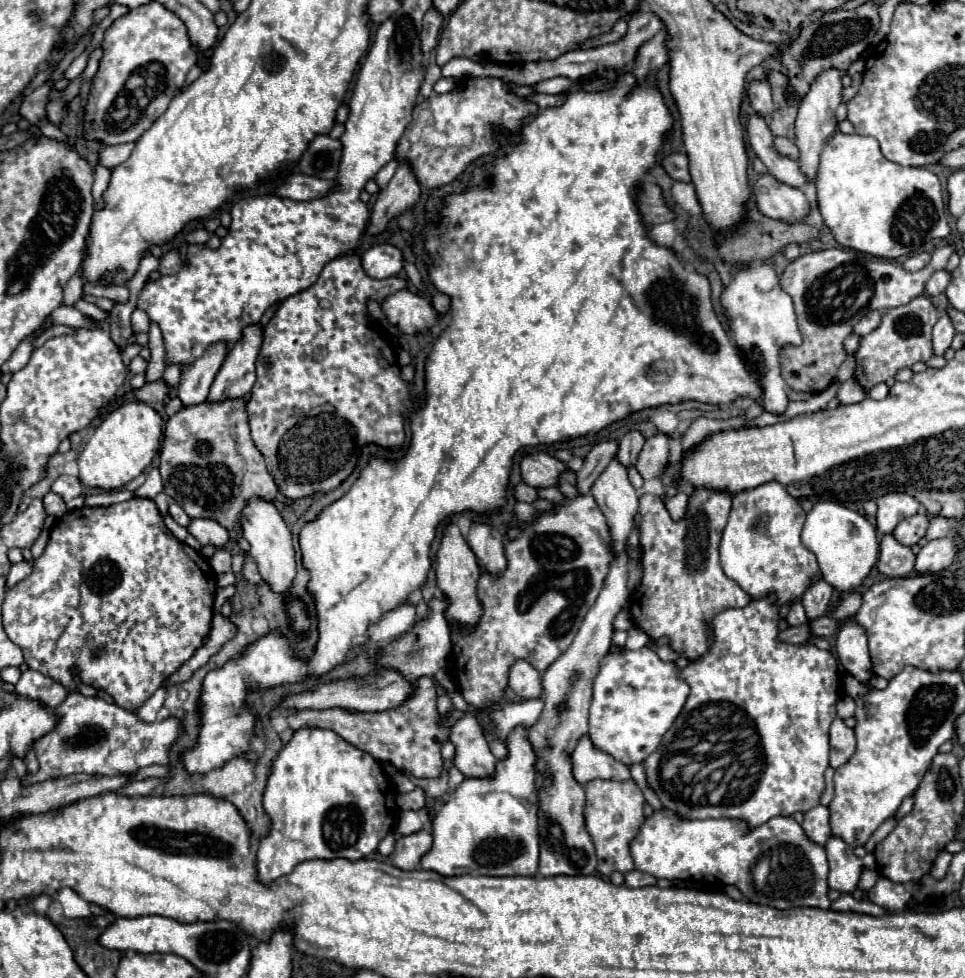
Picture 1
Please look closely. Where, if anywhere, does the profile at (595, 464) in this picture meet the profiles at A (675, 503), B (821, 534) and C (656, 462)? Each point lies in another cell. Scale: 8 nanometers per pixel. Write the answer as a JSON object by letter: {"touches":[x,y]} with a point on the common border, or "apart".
{"A":"apart","B":"apart","C":"apart"}

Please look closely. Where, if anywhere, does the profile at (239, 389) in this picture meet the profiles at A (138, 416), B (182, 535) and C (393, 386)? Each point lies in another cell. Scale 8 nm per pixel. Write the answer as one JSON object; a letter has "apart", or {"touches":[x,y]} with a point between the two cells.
{"A":"apart","B":"apart","C":{"touches":[257,357]}}

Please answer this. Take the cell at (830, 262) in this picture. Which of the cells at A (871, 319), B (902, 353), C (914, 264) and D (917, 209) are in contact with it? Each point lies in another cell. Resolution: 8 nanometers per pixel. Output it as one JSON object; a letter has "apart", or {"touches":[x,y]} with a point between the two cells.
{"A":{"touches":[863,315]},"B":{"touches":[903,304]},"C":{"touches":[916,270]},"D":{"touches":[862,252]}}

